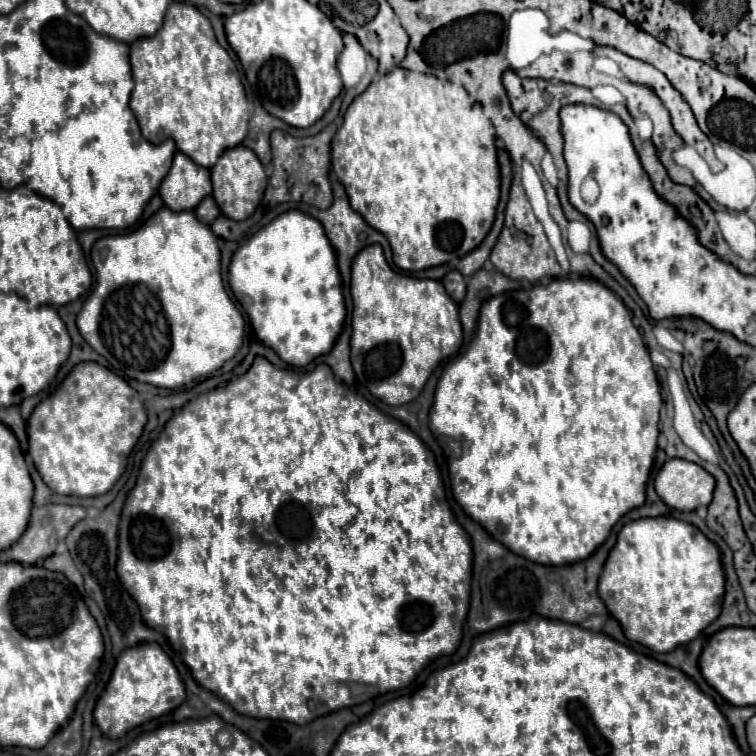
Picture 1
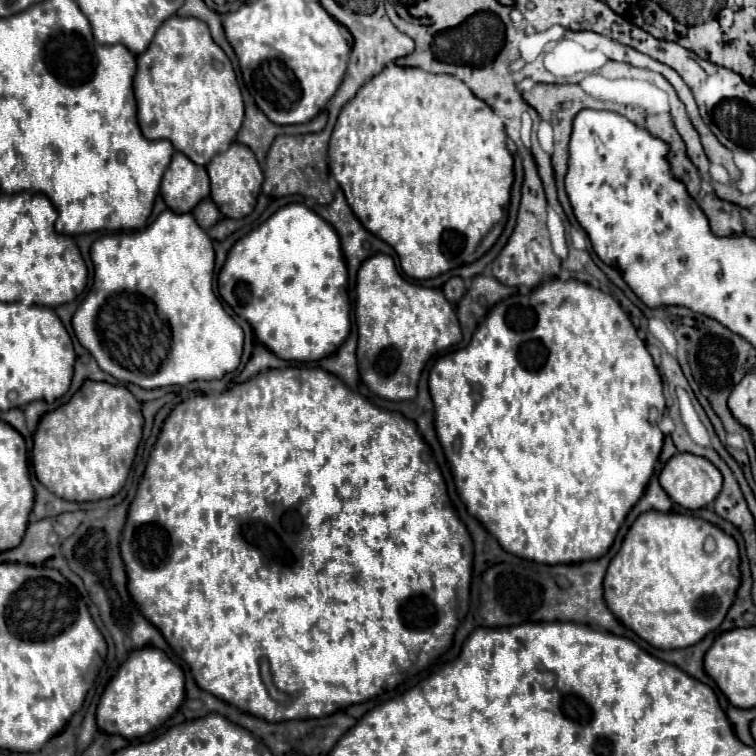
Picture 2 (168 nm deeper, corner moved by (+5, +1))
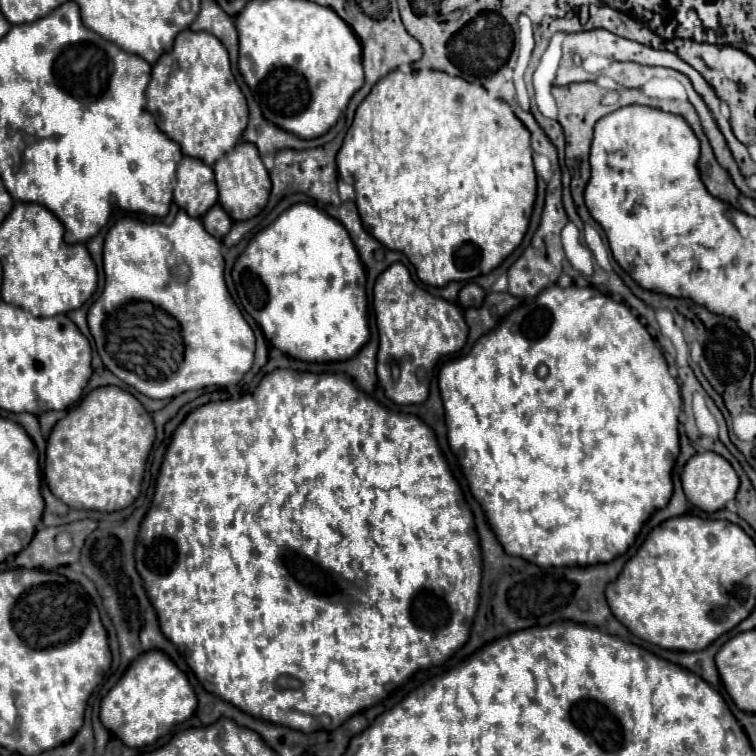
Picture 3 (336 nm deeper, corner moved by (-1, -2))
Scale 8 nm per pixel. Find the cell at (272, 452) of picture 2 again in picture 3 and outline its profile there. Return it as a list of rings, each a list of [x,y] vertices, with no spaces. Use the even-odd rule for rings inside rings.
[[[275,370],[267,374],[255,392],[241,396],[239,400],[223,400],[223,402],[209,402],[193,410],[175,430],[173,440],[165,452],[157,486],[155,486],[155,496],[151,502],[151,508],[141,524],[137,548],[135,548],[135,560],[139,574],[143,576],[143,584],[147,588],[147,594],[151,596],[151,604],[159,616],[159,624],[163,634],[175,644],[183,646],[183,656],[189,664],[191,660],[191,670],[203,684],[207,692],[213,692],[221,696],[225,702],[231,702],[239,710],[251,714],[253,718],[265,720],[265,722],[275,722],[283,724],[287,728],[299,728],[299,730],[315,730],[315,728],[339,728],[343,720],[349,716],[367,710],[369,706],[377,704],[379,700],[385,700],[393,690],[403,686],[411,674],[417,670],[425,670],[431,666],[441,666],[455,650],[459,650],[467,640],[471,632],[471,624],[475,618],[475,608],[479,604],[479,586],[481,586],[481,548],[479,540],[475,534],[475,522],[469,506],[463,500],[463,494],[459,490],[459,484],[451,476],[451,470],[439,450],[437,438],[433,430],[419,420],[417,416],[411,414],[399,414],[399,412],[389,412],[381,404],[377,404],[373,398],[369,398],[365,392],[361,392],[355,382],[347,374],[313,374],[313,372],[299,372],[299,370]]]

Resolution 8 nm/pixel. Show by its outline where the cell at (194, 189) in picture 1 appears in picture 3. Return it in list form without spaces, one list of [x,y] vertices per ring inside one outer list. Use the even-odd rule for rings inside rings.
[[[183,156],[177,166],[173,194],[179,208],[193,218],[201,218],[217,202],[217,186],[211,166],[191,156]]]

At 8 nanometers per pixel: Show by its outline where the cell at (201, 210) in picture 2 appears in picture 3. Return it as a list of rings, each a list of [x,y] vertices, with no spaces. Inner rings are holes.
[[[215,204],[203,218],[203,226],[207,228],[207,232],[211,236],[215,236],[217,240],[223,240],[223,236],[231,230],[231,216],[227,216],[227,212],[223,212],[223,208],[219,204]]]

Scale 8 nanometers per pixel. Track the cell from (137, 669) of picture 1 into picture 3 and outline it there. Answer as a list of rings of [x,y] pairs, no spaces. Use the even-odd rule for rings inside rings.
[[[161,650],[139,656],[123,678],[101,700],[101,722],[131,748],[149,746],[165,736],[175,724],[185,722],[197,708],[197,696],[187,676]]]

